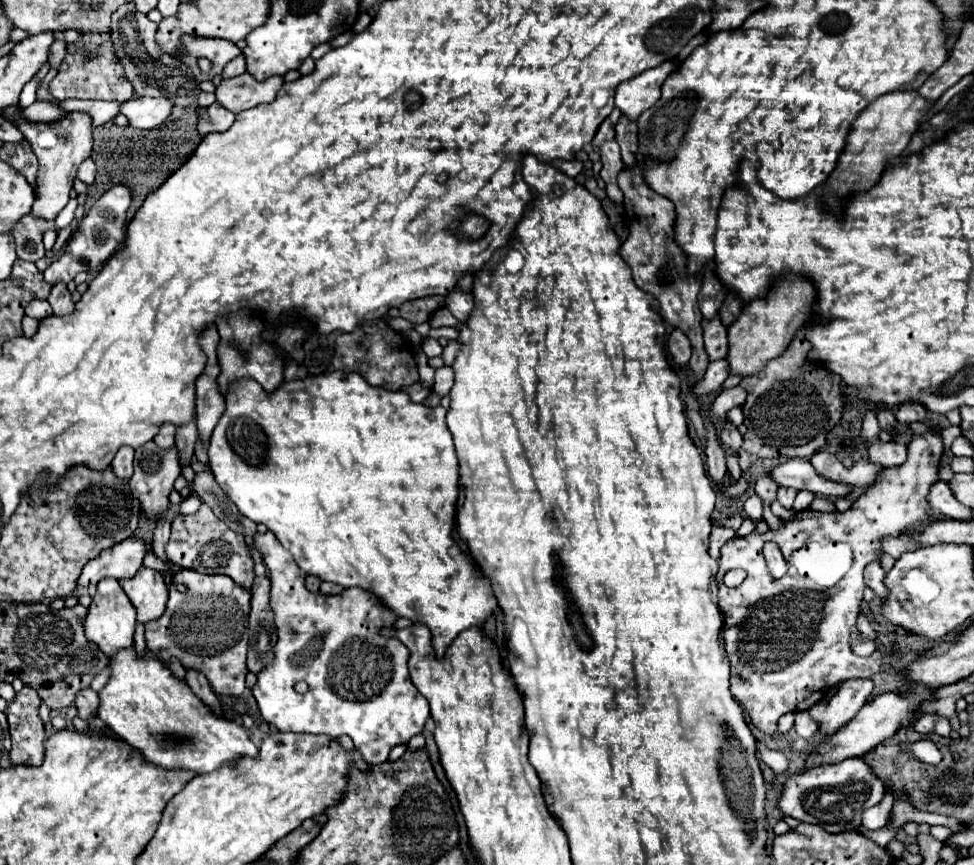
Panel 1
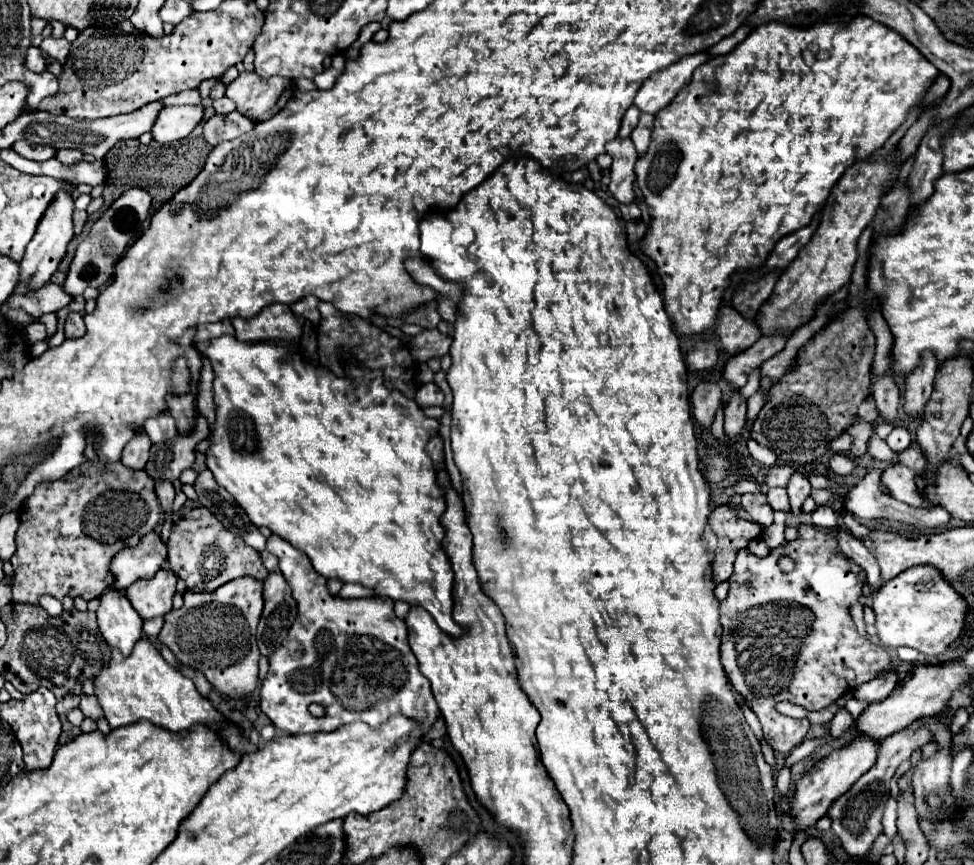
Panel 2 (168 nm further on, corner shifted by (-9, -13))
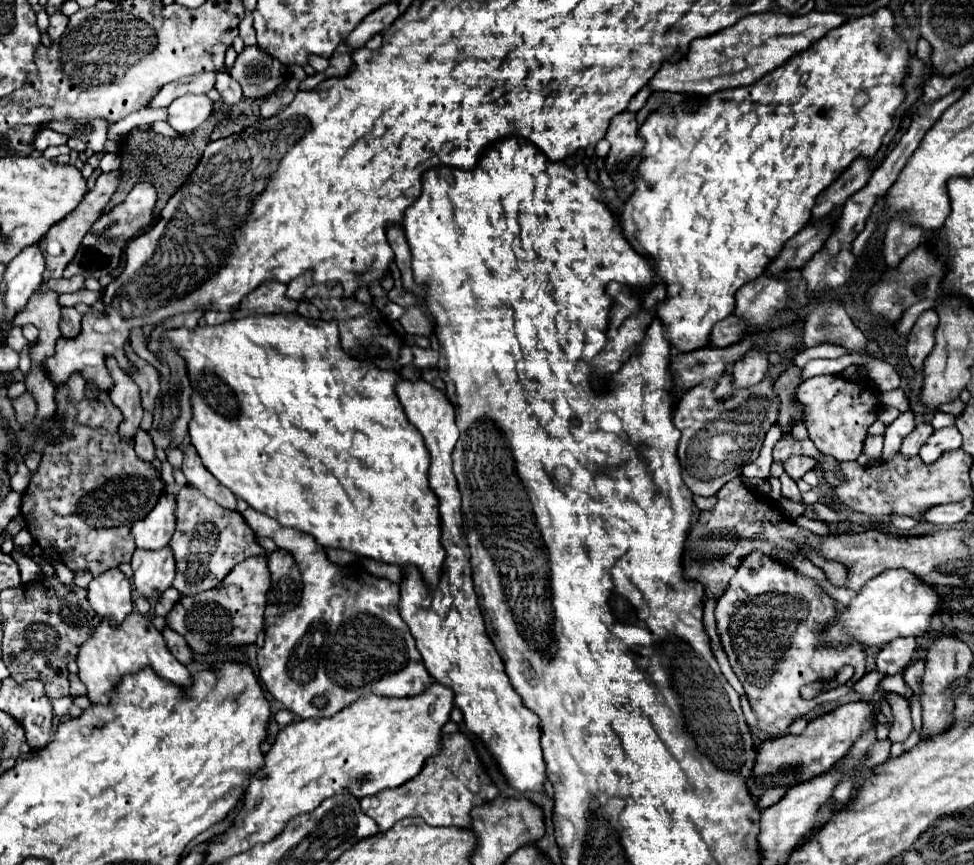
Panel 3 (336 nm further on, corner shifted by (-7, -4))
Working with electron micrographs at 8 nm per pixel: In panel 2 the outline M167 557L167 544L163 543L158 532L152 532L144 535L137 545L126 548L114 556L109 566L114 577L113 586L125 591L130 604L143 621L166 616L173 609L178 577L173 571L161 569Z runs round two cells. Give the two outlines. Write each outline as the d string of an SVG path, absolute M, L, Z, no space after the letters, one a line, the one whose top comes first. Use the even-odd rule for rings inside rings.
M158 532L144 535L137 545L114 556L109 566L114 577L113 586L126 591L137 580L153 578L167 557L167 544Z
M161 569L153 578L131 584L125 593L143 621L156 619L172 611L177 582L173 571Z

